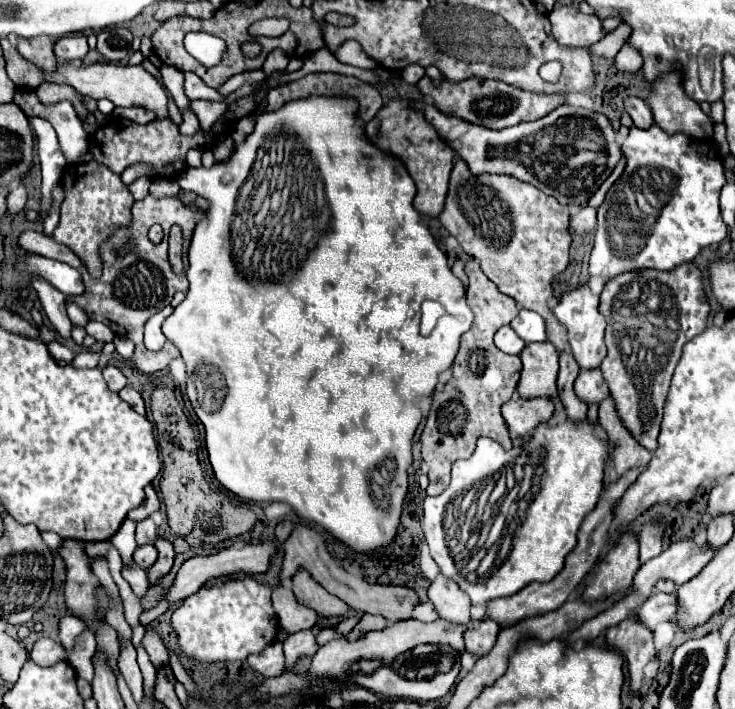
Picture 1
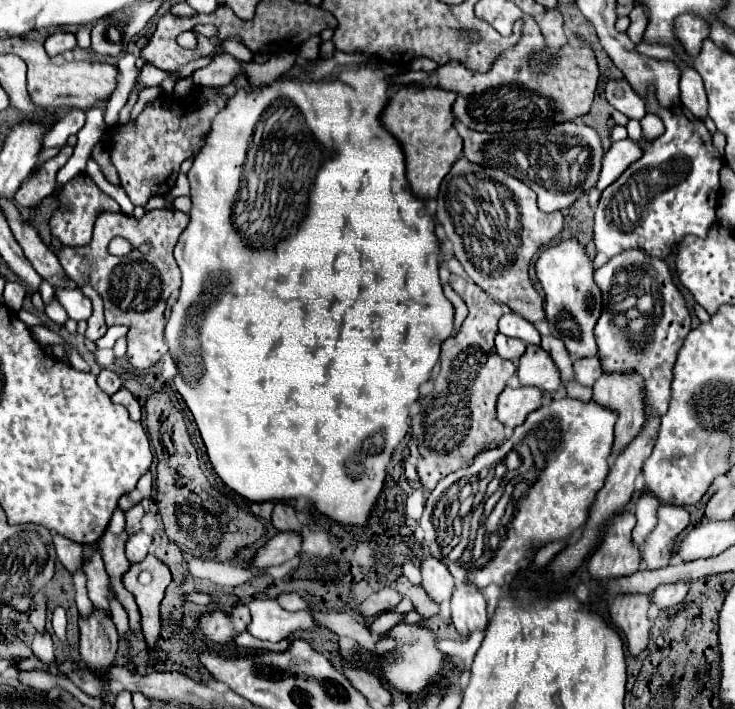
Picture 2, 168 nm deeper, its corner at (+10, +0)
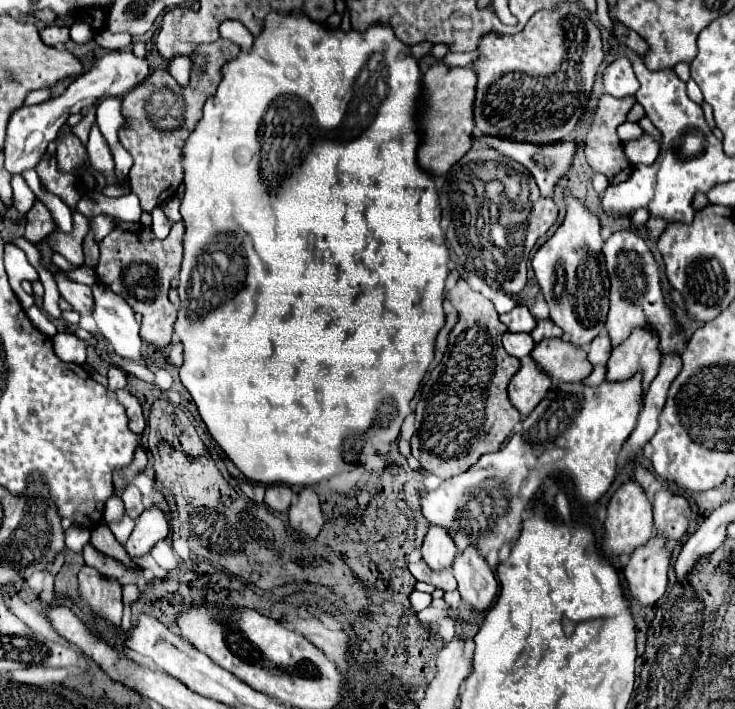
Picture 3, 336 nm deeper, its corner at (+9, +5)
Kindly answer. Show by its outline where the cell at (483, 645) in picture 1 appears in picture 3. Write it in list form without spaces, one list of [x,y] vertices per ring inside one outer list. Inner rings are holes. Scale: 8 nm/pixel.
[[[470,545],[464,553],[456,555],[452,567],[462,599],[472,611],[484,613],[492,605],[498,591],[498,583],[486,561],[480,557],[476,547]]]

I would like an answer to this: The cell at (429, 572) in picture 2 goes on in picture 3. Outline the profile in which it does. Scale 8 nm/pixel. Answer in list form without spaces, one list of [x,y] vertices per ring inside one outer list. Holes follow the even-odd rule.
[[[430,525],[424,543],[422,543],[422,559],[432,571],[442,571],[452,567],[452,561],[456,557],[456,547],[454,541],[446,531],[440,527]]]

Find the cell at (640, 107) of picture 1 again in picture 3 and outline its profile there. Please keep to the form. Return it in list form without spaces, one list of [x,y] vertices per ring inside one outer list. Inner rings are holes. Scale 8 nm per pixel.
[[[622,57],[616,59],[614,63],[610,63],[604,71],[604,93],[612,95],[612,97],[632,97],[638,93],[638,79],[632,71],[632,63]]]

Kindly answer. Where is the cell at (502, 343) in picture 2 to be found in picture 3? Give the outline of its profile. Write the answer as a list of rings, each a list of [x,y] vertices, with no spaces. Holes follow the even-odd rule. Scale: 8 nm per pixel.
[[[506,331],[504,337],[502,337],[502,345],[504,345],[508,355],[522,359],[522,357],[530,355],[534,341],[532,341],[530,333],[510,333],[510,331]]]

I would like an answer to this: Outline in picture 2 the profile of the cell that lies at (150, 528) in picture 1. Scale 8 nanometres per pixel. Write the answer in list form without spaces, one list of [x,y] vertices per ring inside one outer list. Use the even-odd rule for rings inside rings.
[[[135,504],[133,508],[129,508],[127,512],[125,512],[125,516],[127,516],[127,528],[125,528],[125,532],[127,534],[135,534],[135,532],[139,532],[141,530],[141,518],[143,518],[143,506],[141,504]]]

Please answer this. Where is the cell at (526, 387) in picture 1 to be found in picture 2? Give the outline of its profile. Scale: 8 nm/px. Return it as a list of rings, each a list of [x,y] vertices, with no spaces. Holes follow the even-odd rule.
[[[527,346],[527,352],[519,358],[517,376],[521,386],[535,386],[547,392],[555,392],[561,386],[561,374],[541,346]]]

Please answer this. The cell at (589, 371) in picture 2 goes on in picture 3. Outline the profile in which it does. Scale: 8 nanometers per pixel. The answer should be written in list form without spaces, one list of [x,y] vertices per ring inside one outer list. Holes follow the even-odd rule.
[[[602,331],[588,347],[588,361],[596,367],[596,365],[606,365],[608,357],[610,357],[610,351],[612,351],[612,345],[610,345],[610,339],[606,335],[606,331]]]

